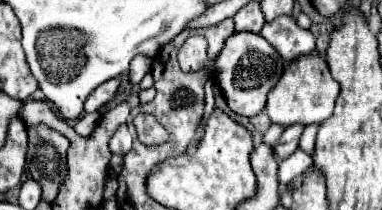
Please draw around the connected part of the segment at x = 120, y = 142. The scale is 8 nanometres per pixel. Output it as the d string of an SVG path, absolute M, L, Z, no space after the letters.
M126 125L120 127L120 131L116 135L112 135L110 139L110 151L118 153L118 155L126 155L126 151L130 151L132 147L132 135L128 131Z

